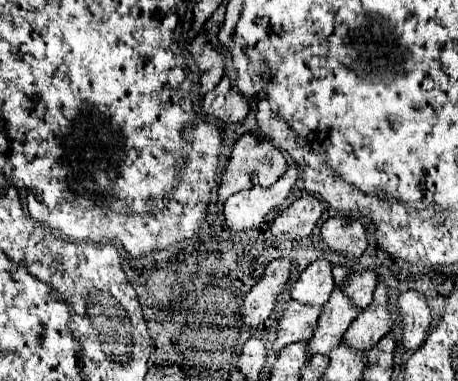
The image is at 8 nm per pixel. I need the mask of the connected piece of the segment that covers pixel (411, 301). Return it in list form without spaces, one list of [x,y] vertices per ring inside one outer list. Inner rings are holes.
[[[406,291],[398,295],[398,307],[402,313],[402,345],[406,349],[418,349],[432,323],[432,313],[426,299],[418,291]]]

